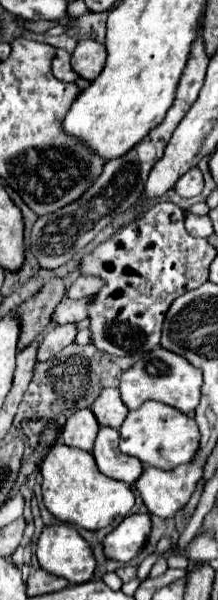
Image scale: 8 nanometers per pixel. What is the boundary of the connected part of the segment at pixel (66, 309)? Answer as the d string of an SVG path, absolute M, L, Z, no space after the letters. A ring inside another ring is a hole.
M62 297L62 301L56 305L54 313L52 313L52 323L56 325L66 325L66 323L78 323L82 319L88 317L86 313L86 305L90 299L80 299L80 301L72 301L68 297Z

